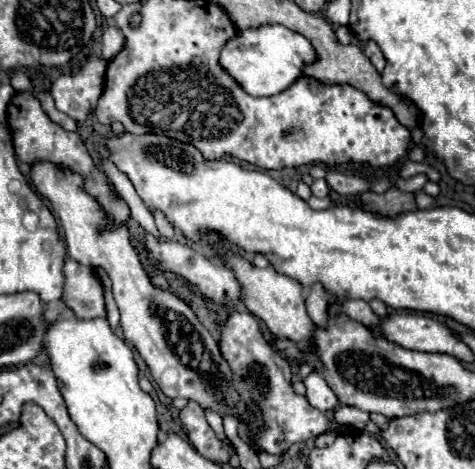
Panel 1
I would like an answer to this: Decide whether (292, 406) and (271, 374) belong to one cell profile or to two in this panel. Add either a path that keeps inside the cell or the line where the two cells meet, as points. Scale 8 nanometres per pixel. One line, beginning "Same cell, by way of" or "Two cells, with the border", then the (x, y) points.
Same cell, by way of (287, 390)

